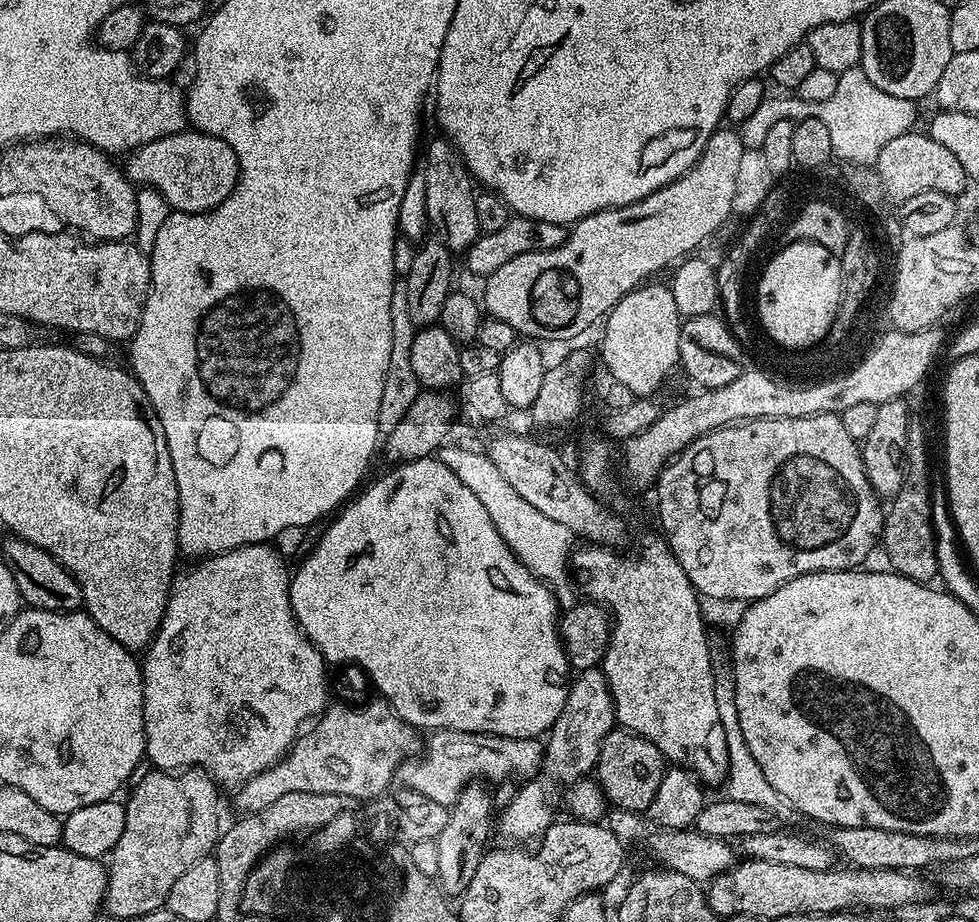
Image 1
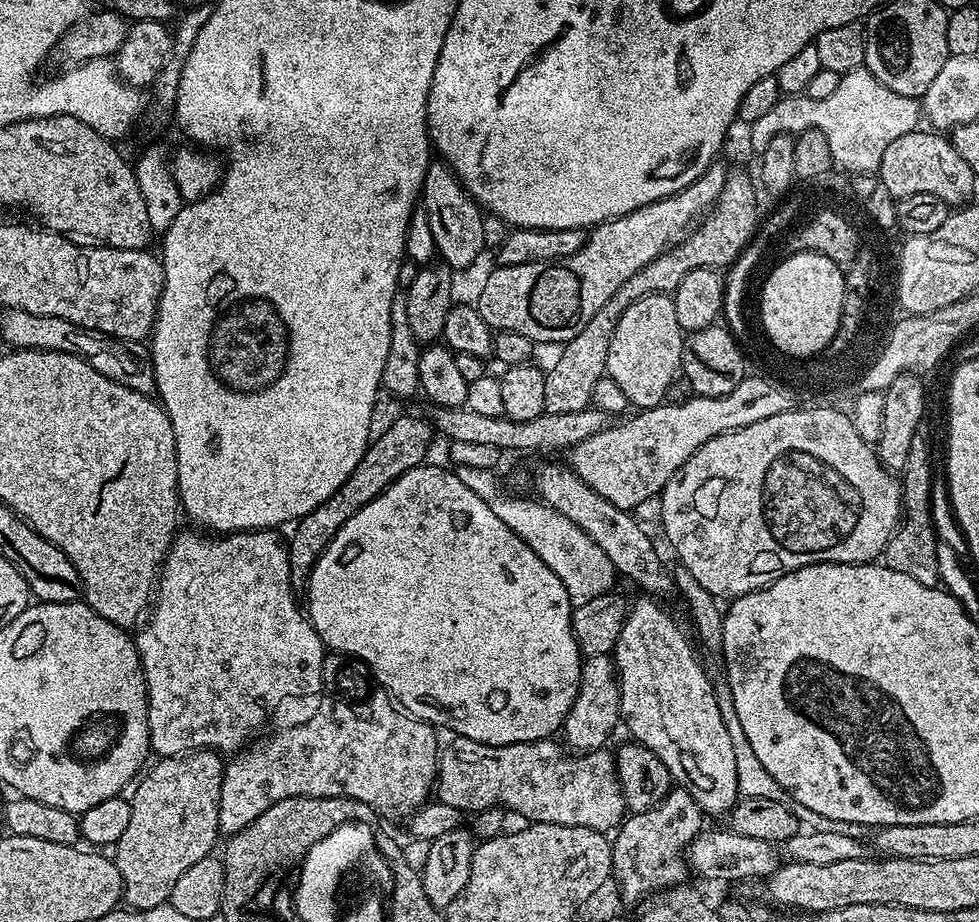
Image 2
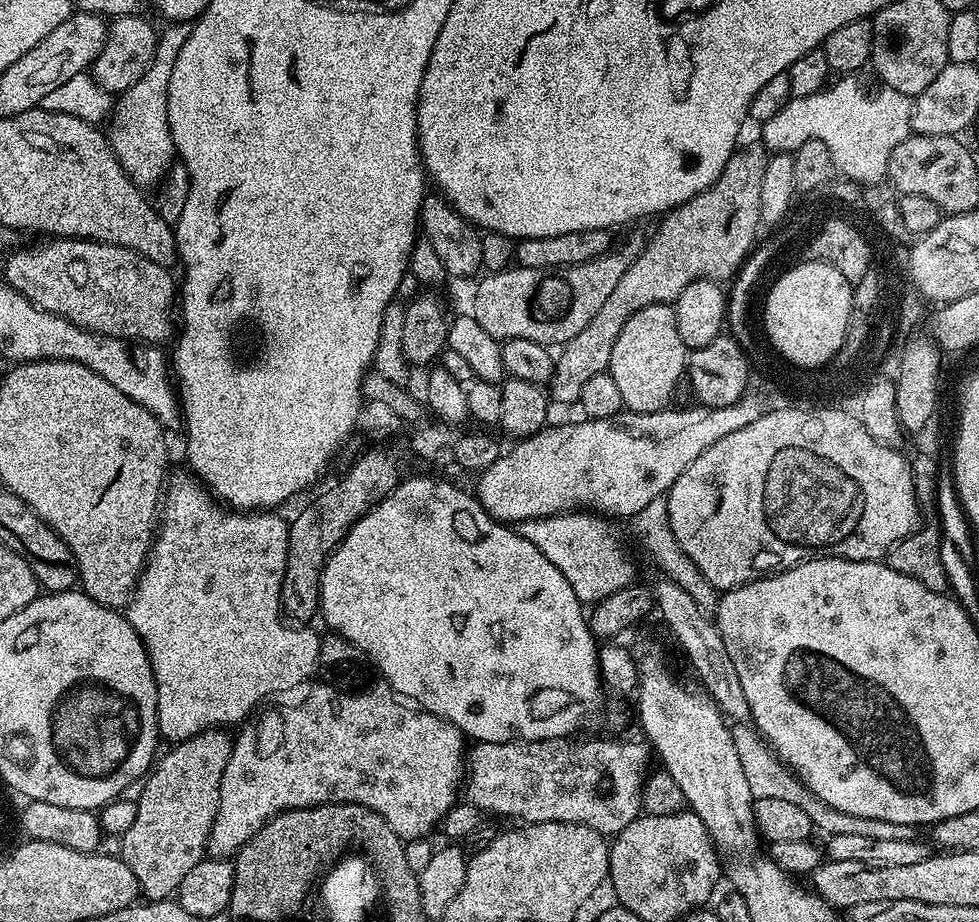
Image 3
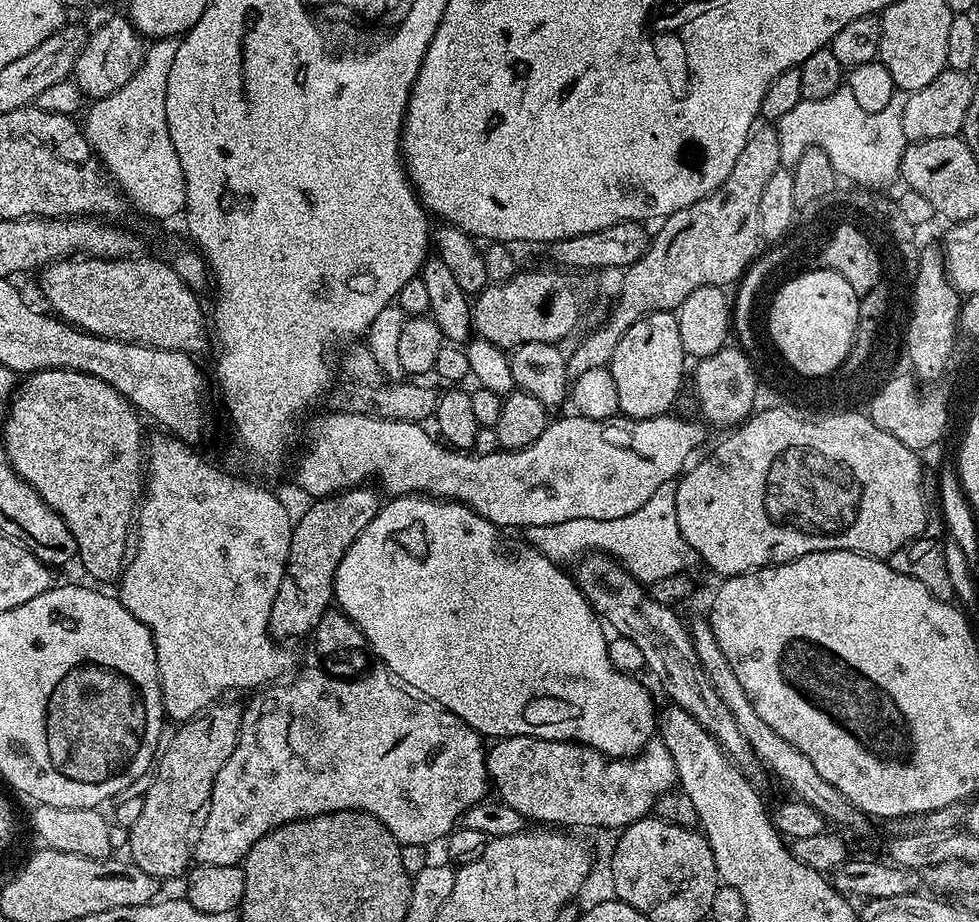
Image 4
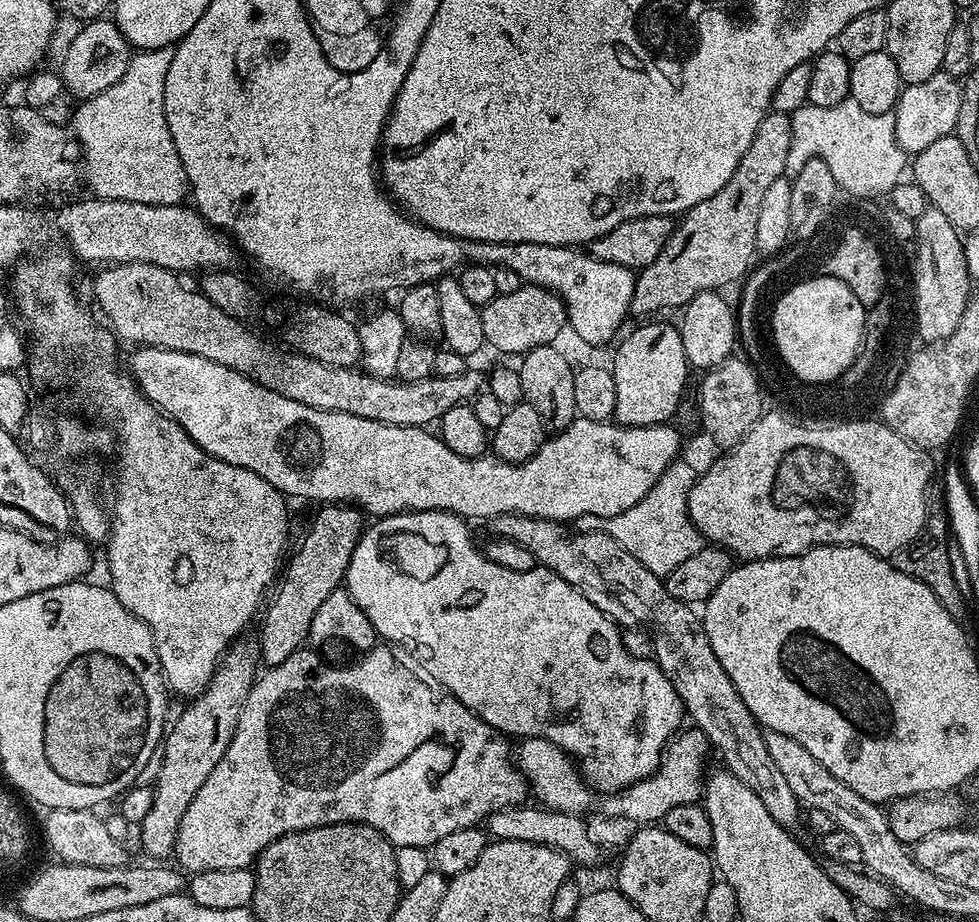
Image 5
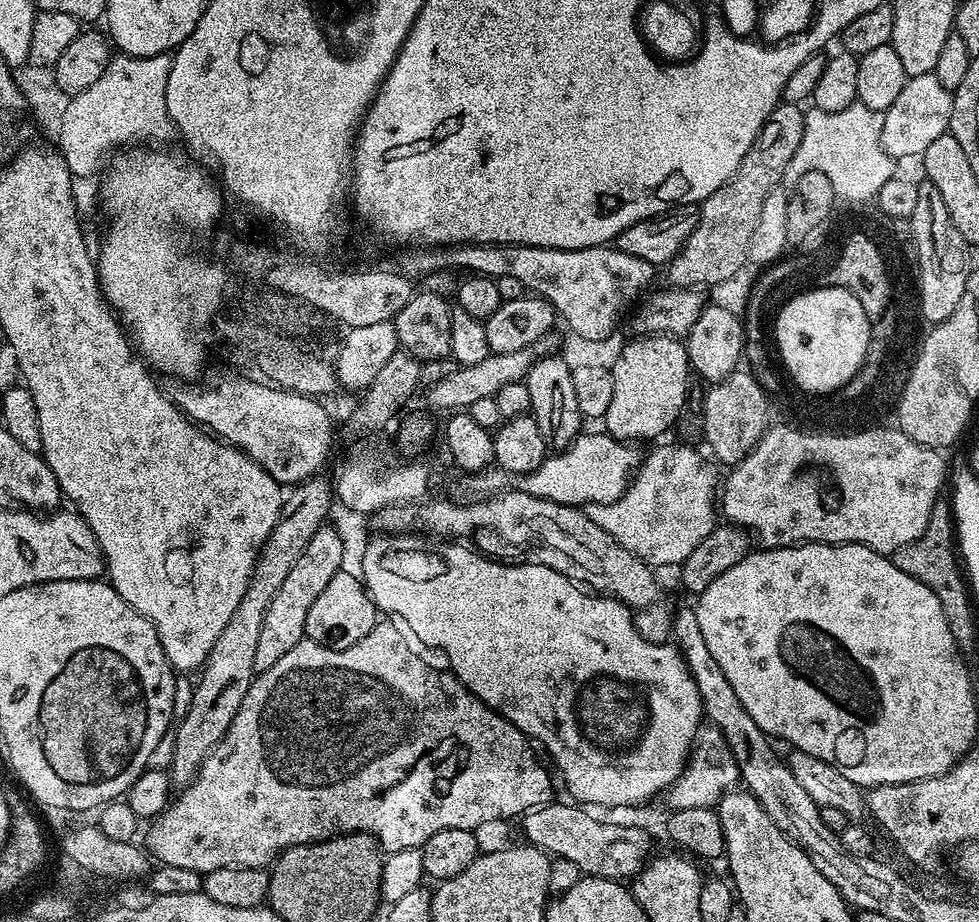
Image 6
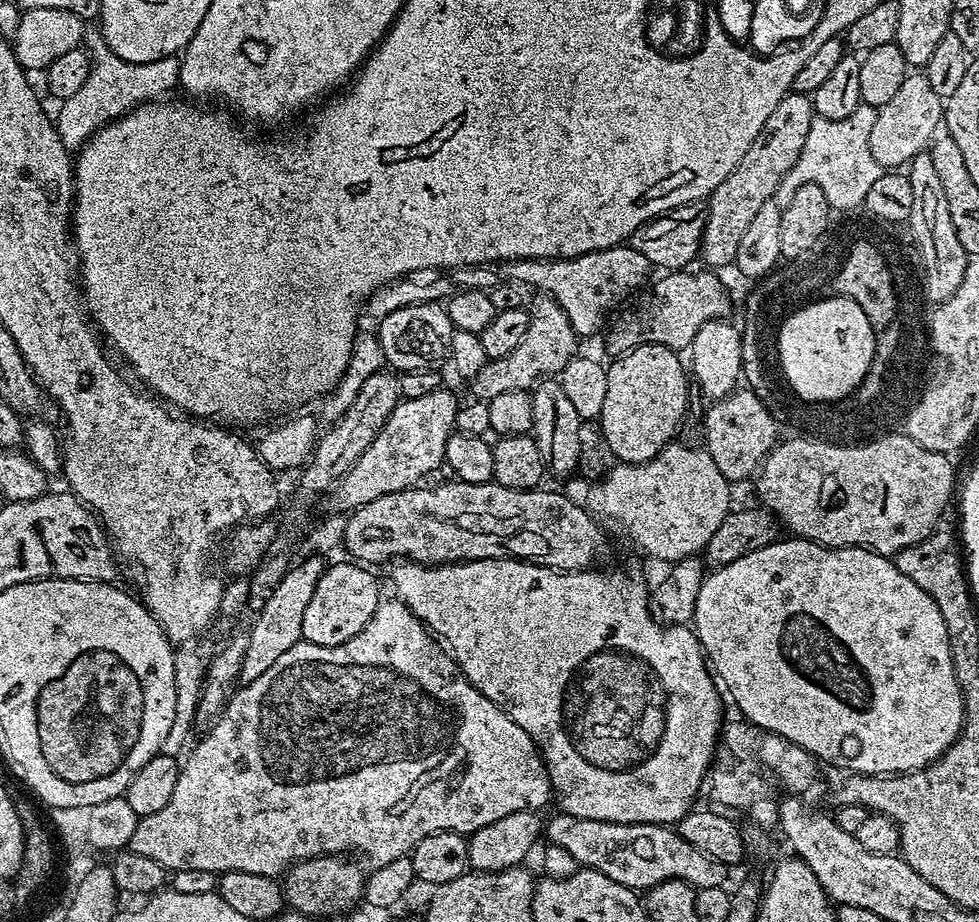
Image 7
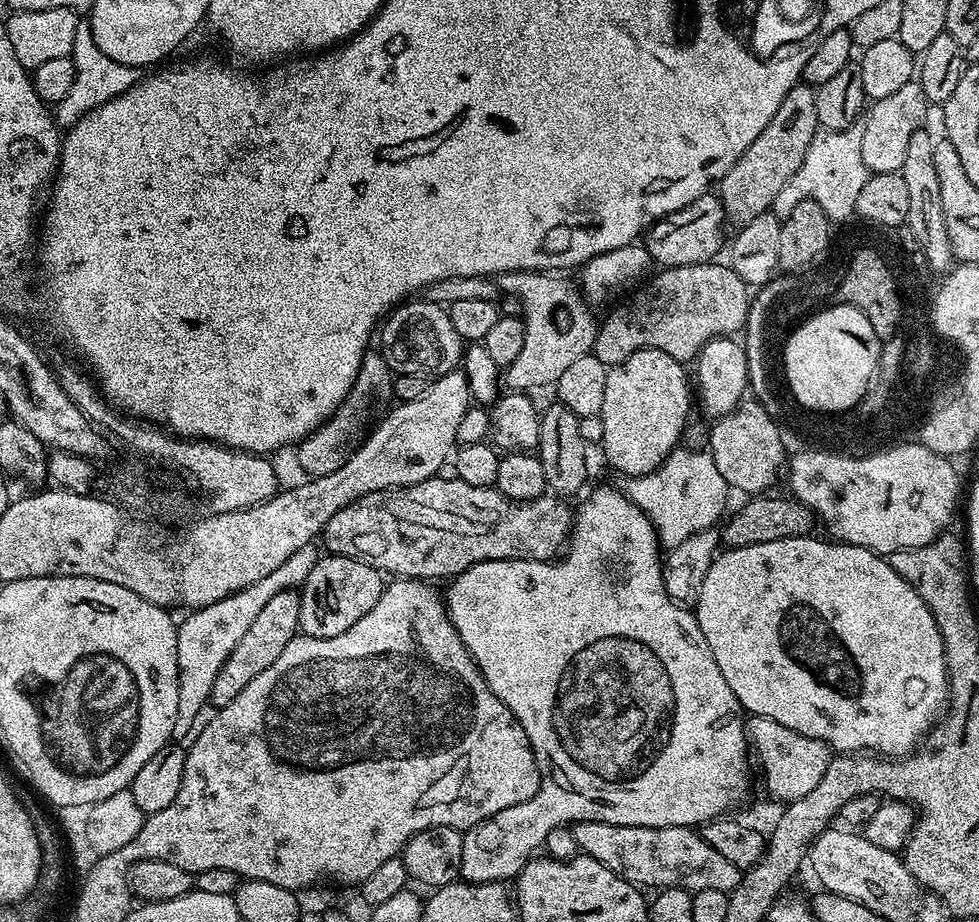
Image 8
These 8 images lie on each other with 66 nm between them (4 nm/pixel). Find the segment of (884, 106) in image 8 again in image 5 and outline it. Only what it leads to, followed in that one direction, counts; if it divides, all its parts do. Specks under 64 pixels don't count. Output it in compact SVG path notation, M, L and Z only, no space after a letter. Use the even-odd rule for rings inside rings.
M942 70L926 78L926 82L907 85L897 98L894 109L894 134L900 149L906 154L915 154L926 150L930 142L953 135L958 110L962 110L963 93L961 81Z

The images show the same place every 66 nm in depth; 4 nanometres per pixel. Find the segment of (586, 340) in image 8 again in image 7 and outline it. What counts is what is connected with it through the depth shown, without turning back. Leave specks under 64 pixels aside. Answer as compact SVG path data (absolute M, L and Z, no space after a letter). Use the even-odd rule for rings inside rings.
M540 298L535 301L530 312L530 321L526 338L506 358L489 360L488 364L471 377L472 396L485 402L498 398L498 394L506 394L506 390L529 391L545 378L555 377L577 355L578 337L570 326L566 314L551 298Z

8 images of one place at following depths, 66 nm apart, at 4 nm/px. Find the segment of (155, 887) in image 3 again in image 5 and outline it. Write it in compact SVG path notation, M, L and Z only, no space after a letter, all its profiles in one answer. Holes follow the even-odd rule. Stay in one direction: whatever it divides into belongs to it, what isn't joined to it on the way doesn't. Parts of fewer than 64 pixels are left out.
M244 638L237 639L224 653L203 692L189 703L192 705L176 721L171 721L162 740L164 761L160 764L160 773L152 788L150 814L146 814L146 818L138 825L140 844L146 855L171 857L175 853L182 816L186 814L190 802L194 802L198 790L202 790L206 778L210 778L214 766L222 762L222 754L226 754L234 738L246 698L258 679L256 664L257 645L247 644Z

